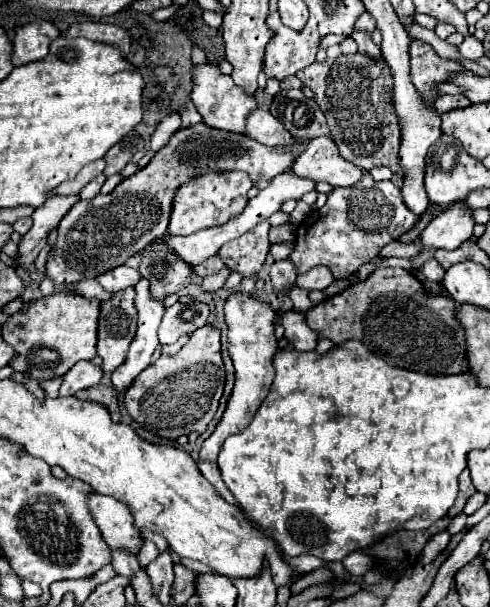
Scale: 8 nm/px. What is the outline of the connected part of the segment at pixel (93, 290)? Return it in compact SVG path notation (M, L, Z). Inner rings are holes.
M96 280L94 282L78 282L78 284L70 286L70 288L74 288L78 294L82 294L86 298L98 298L98 300L104 300L104 302L112 298L112 294L106 292L106 290L102 290Z

